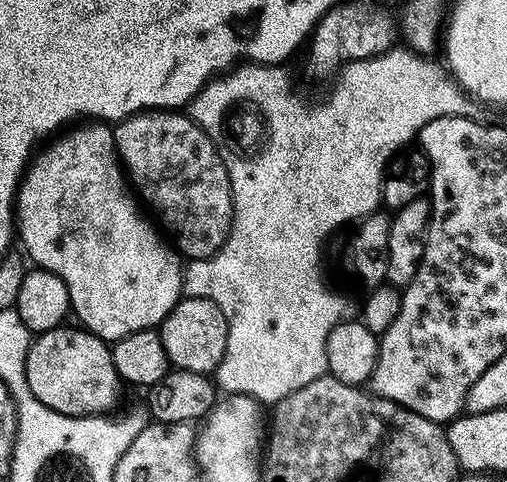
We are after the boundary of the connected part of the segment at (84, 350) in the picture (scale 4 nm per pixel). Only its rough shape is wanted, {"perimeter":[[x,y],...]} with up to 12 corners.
{"perimeter":[[61,327],[29,344],[24,375],[46,407],[109,412],[122,382],[109,342]]}

